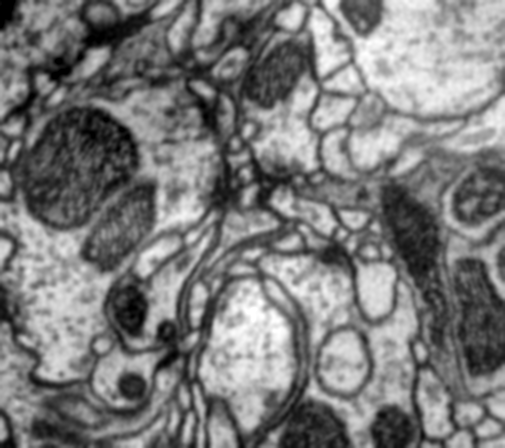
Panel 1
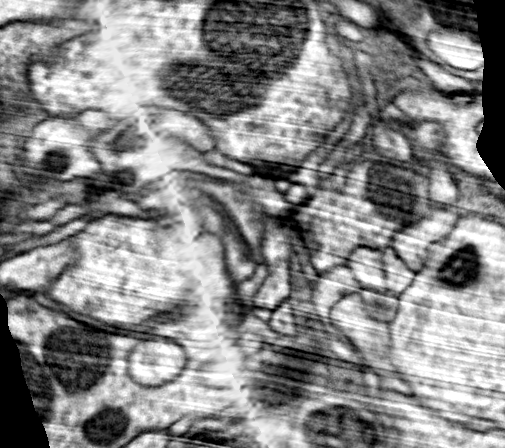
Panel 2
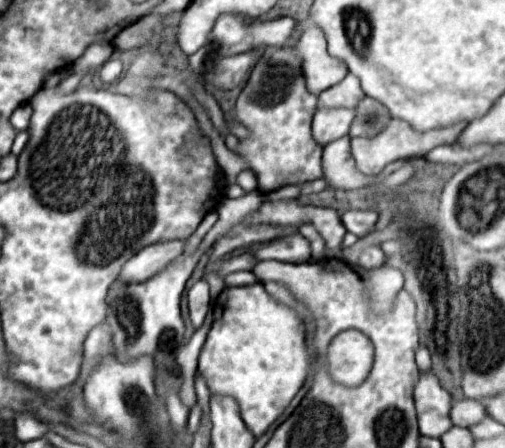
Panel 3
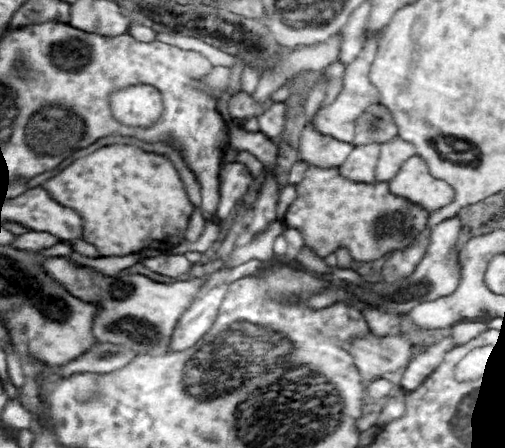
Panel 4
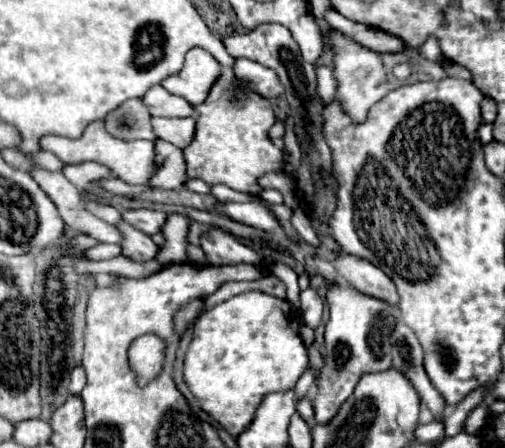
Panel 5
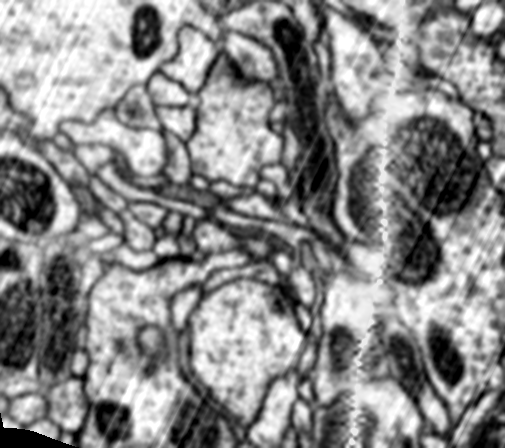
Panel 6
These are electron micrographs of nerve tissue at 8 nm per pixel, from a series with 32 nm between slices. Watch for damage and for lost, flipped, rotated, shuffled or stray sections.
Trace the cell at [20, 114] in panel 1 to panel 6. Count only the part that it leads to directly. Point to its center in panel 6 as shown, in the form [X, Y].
[482, 127]

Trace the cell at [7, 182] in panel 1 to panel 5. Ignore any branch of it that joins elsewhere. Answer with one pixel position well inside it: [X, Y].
[496, 159]

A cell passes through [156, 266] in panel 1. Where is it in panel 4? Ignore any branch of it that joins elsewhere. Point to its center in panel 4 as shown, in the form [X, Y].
[201, 314]

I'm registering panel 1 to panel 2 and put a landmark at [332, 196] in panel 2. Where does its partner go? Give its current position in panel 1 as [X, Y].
[257, 139]

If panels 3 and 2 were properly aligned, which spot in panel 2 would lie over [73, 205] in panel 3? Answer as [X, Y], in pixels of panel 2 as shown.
[213, 43]

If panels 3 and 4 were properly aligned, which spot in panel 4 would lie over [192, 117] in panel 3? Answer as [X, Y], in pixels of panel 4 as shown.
[348, 301]

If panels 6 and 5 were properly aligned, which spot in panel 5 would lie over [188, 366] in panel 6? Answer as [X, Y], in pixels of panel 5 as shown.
[178, 375]

